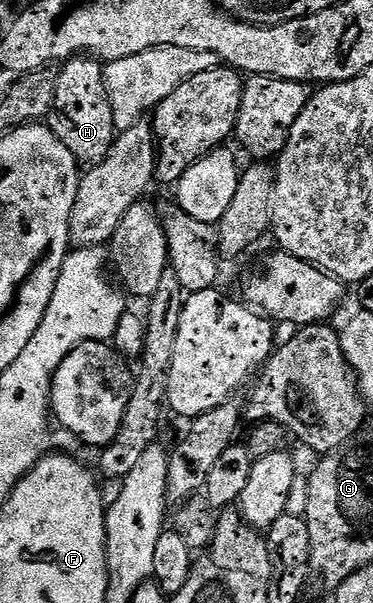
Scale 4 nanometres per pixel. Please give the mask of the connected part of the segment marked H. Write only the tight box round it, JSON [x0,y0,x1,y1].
[47,58,115,169]

